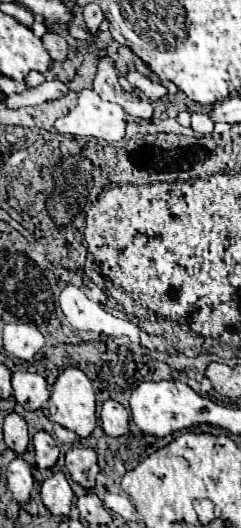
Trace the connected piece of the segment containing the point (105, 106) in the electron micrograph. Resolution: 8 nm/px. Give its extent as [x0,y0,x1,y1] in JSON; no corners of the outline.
[55,90,125,142]

